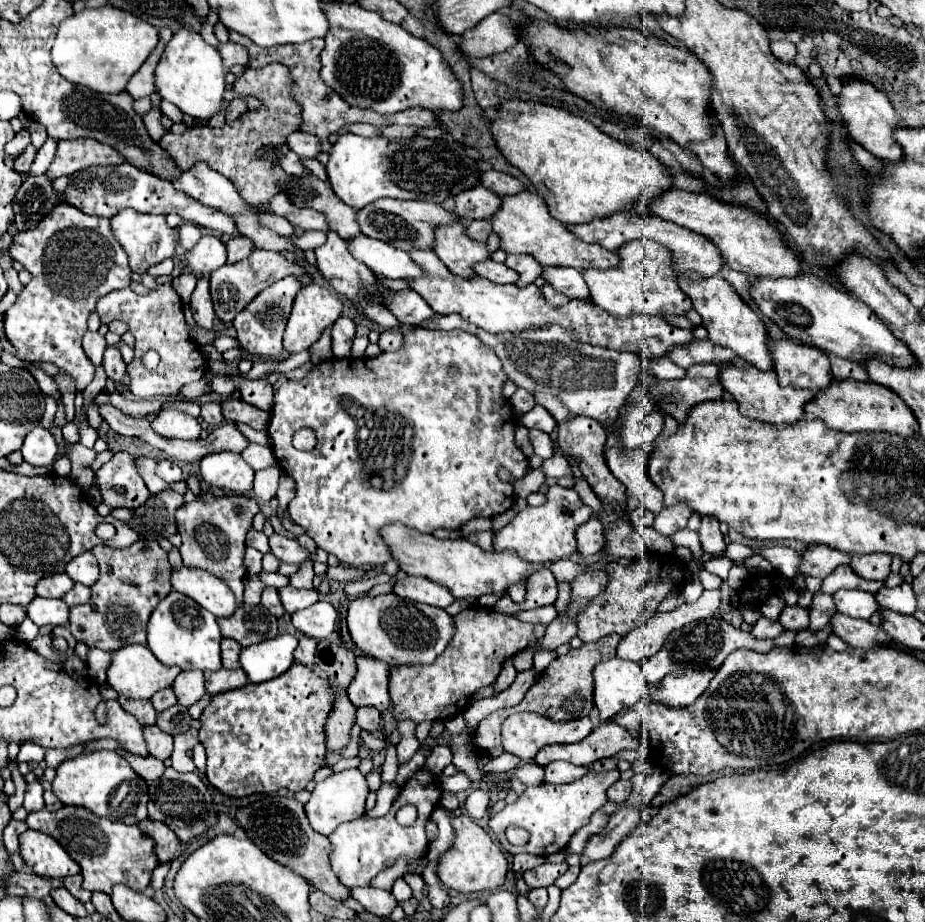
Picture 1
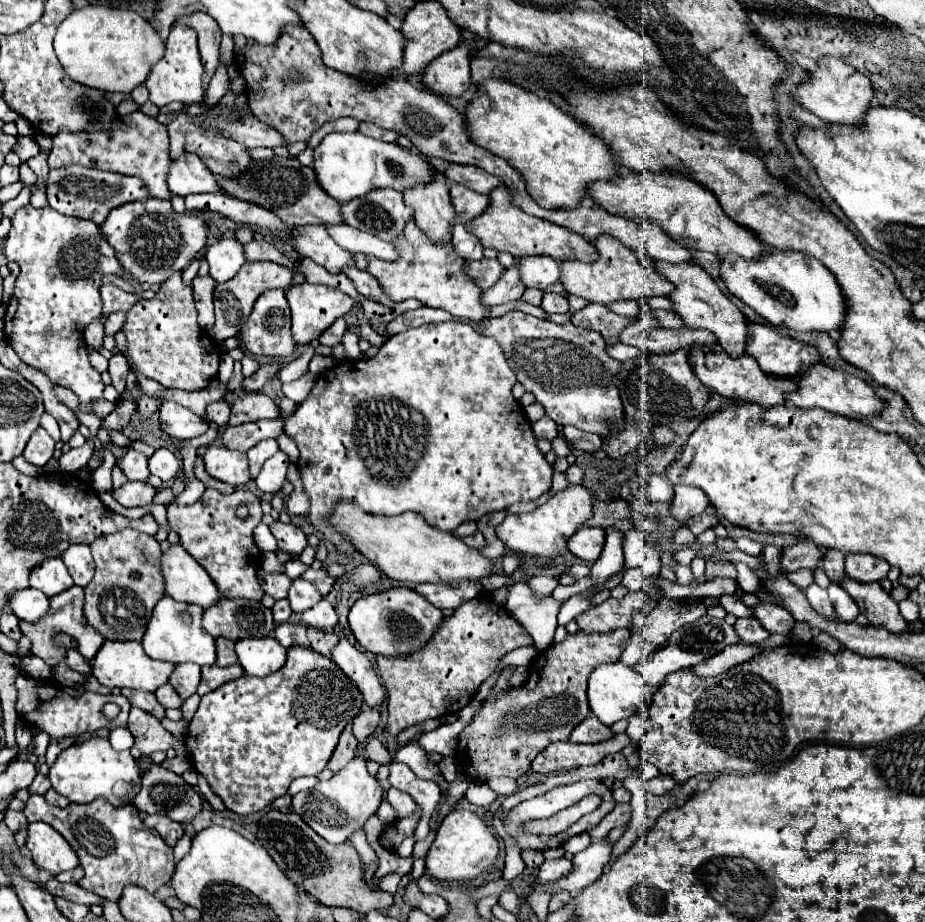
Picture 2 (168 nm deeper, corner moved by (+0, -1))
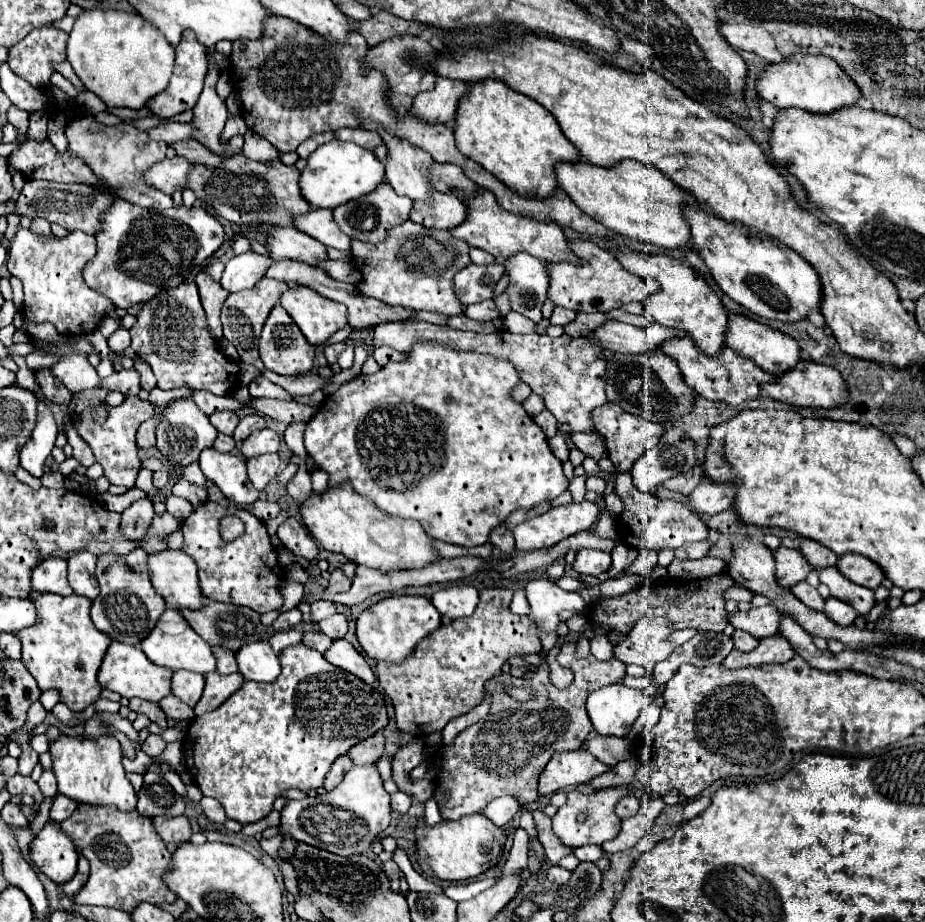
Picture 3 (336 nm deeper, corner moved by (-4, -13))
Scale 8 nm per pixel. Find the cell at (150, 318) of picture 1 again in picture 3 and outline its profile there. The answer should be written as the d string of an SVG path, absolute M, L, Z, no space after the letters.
M182 283L174 289L160 291L142 305L136 315L136 323L130 329L132 349L140 359L144 359L156 379L160 389L176 389L190 385L194 389L204 389L214 395L228 395L234 387L230 379L240 375L240 365L232 363L216 345L208 331L206 313L202 309L198 289L194 283Z

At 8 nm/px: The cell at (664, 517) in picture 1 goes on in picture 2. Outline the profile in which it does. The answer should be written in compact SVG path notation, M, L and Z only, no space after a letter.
M678 485L674 491L676 493L674 493L674 499L672 499L670 515L676 521L688 521L690 517L700 515L700 513L704 513L704 511L710 509L708 497L700 489Z

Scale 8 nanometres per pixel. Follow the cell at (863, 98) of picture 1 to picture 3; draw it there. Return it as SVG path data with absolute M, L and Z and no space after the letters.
M790 55L780 63L768 63L762 77L756 79L758 95L776 107L800 107L810 113L830 113L844 105L854 105L860 89L840 69L834 59L824 55Z

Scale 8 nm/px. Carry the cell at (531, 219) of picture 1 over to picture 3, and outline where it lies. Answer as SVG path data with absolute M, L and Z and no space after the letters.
M480 189L480 195L476 195L476 199L466 199L464 205L468 207L468 215L466 215L464 223L460 223L460 227L454 227L450 233L458 239L464 239L470 247L484 249L494 257L510 257L518 251L526 251L546 263L548 261L578 263L578 259L572 253L572 249L568 247L564 231L558 223L536 221L526 215L516 215L510 211L504 211L496 203L496 197L486 189Z

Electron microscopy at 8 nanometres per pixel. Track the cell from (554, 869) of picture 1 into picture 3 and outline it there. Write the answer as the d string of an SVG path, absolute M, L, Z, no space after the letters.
M552 865L548 869L548 873L546 873L546 879L550 883L554 883L554 885L562 885L562 883L566 883L570 879L570 871L566 871L566 869L558 867L558 865Z

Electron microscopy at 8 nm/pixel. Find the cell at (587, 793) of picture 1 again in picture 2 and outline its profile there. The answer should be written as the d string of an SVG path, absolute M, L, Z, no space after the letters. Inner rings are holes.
M596 779L578 781L578 783L572 783L572 785L554 787L554 789L546 791L546 793L544 793L544 795L540 795L540 797L534 797L534 799L528 799L528 801L518 803L516 807L512 807L512 809L508 811L508 815L506 815L506 819L504 819L504 829L506 829L506 833L508 833L508 835L518 843L520 851L526 851L526 849L544 851L546 847L548 847L548 849L554 849L554 847L562 847L570 837L580 835L580 833L584 833L584 831L588 831L588 829L596 827L596 825L602 821L602 817L604 817L604 815L608 815L608 813L614 809L614 805L616 805L616 801L614 801L614 797L612 797L612 791L610 791L602 781L596 781ZM586 795L598 795L598 797L602 799L600 807L598 807L596 811L588 813L586 817L580 817L580 821L576 821L574 825L570 825L570 827L568 827L562 835L558 835L558 837L526 837L526 833L522 833L522 831L518 829L518 825L520 825L522 821L530 821L530 819L550 819L550 817L554 817L558 811L562 811L562 809L566 809L566 807L570 807L570 805L578 803L578 801L580 801L582 797L586 797Z

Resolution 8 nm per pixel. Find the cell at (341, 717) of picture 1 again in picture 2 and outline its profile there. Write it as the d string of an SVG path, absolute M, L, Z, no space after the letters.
M348 723L348 727L340 735L340 741L336 745L336 751L332 753L332 759L328 763L328 769L334 771L334 773L340 771L348 761L352 761L356 757L356 749L358 749L358 741L352 735L352 725Z

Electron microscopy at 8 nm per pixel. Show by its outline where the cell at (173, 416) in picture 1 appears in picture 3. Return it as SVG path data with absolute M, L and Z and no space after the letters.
M178 399L172 401L170 405L164 407L160 415L160 423L156 427L156 447L166 457L172 465L192 465L198 461L198 455L214 445L218 431L216 427L208 421L208 415L198 409L198 405L192 399Z

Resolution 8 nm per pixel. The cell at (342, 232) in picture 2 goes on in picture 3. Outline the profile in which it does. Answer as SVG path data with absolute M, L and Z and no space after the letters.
M312 209L308 215L296 215L294 227L318 239L326 247L334 247L340 251L350 249L350 237L344 235L340 227L334 223L330 209Z

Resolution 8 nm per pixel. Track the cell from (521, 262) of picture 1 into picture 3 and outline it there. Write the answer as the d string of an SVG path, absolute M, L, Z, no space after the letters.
M492 299L474 303L474 305L464 305L462 309L464 309L464 315L468 319L476 319L476 321L494 321L494 319L498 319L498 309L496 309Z

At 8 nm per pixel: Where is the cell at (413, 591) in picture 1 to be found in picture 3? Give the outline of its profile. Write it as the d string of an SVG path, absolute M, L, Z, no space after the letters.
M450 585L436 591L432 595L432 603L440 611L440 615L446 615L450 619L468 617L478 605L478 591L468 585Z

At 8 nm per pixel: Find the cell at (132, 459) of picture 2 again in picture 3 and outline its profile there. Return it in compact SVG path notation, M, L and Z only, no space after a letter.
M126 397L118 407L108 407L108 415L104 421L94 421L94 407L86 407L82 413L72 415L72 423L78 435L92 447L96 461L104 467L104 477L112 485L134 487L136 475L140 471L138 447L136 447L136 431L138 427L154 415L154 407L140 397Z

